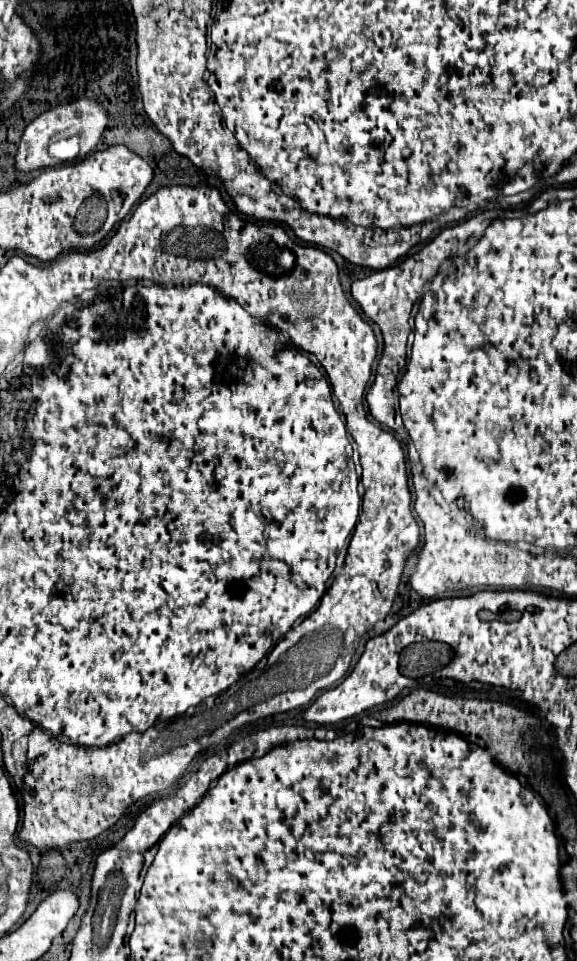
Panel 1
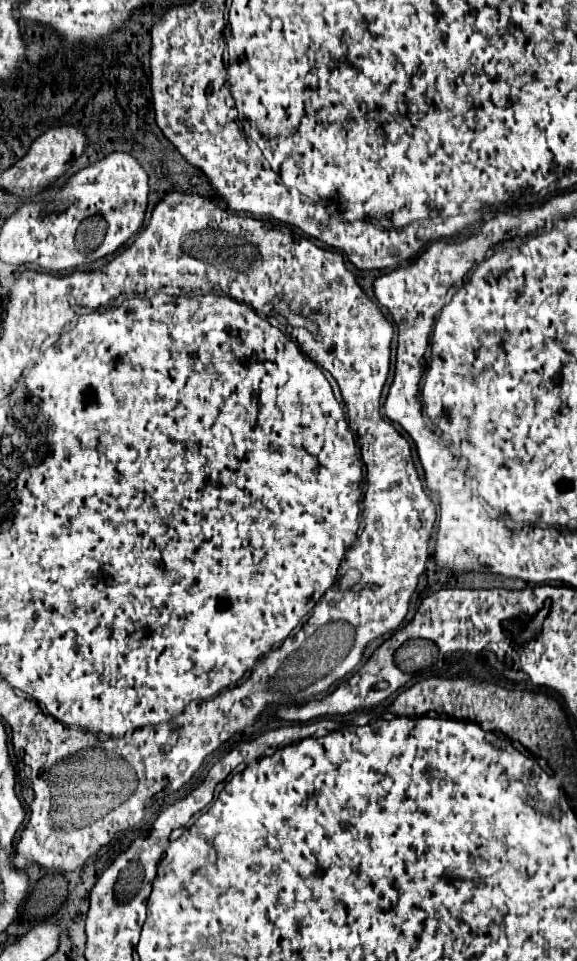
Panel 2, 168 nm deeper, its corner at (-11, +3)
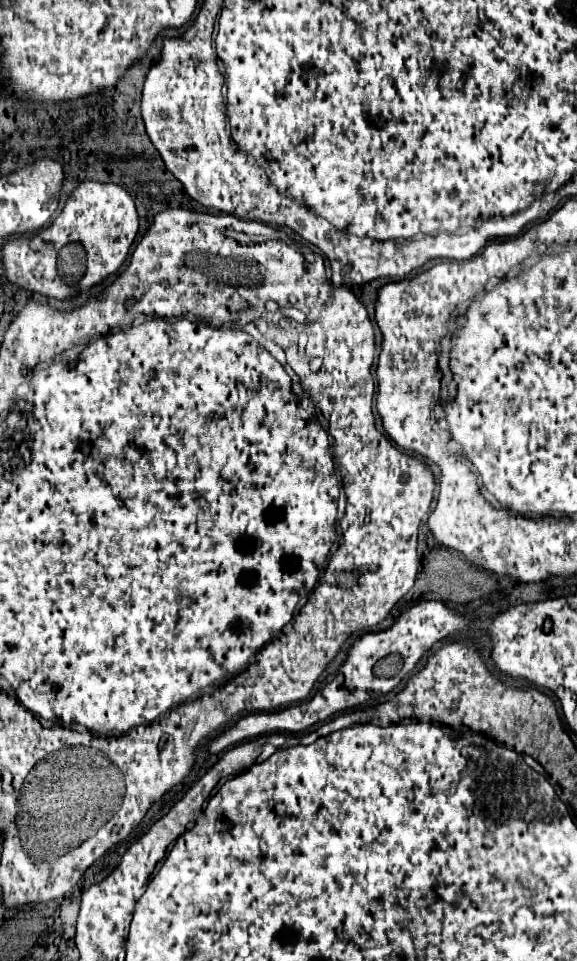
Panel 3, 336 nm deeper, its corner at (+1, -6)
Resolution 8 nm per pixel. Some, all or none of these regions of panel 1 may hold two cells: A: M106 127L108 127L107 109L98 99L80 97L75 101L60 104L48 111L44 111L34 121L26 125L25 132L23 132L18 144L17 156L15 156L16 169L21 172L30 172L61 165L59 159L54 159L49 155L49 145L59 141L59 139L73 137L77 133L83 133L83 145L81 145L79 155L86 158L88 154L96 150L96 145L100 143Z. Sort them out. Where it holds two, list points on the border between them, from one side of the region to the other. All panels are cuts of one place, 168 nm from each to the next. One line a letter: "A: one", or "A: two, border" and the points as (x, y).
A: one

